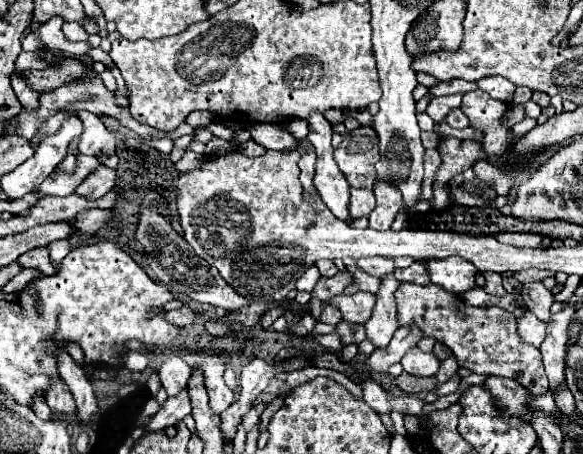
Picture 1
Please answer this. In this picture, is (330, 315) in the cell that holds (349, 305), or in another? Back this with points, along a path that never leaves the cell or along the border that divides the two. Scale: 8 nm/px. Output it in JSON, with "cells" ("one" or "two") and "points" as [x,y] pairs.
{"cells":"two","points":[[326,303],[332,304],[333,306],[337,306],[337,308],[339,308],[340,310],[340,313],[342,314],[343,320]]}

